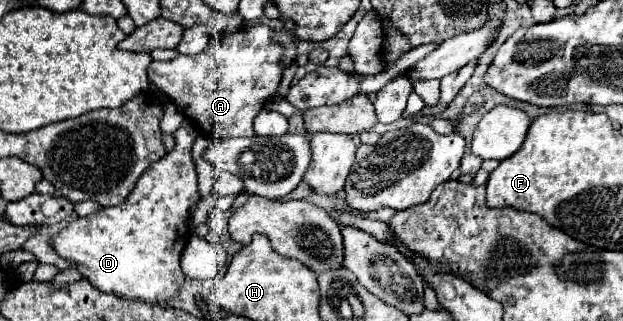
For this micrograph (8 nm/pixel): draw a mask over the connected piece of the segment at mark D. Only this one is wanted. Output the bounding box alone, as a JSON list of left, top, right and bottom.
[53,120,199,304]

